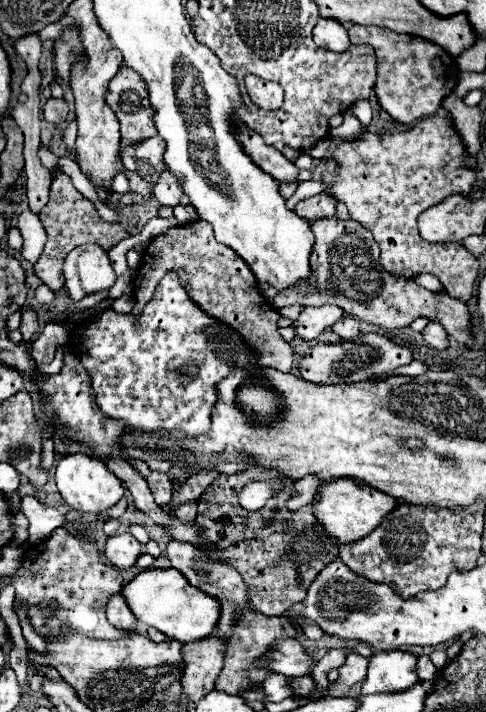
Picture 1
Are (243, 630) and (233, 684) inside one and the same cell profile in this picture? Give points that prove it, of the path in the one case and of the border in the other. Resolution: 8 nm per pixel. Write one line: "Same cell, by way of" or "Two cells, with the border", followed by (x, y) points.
Same cell, by way of (241, 646)

